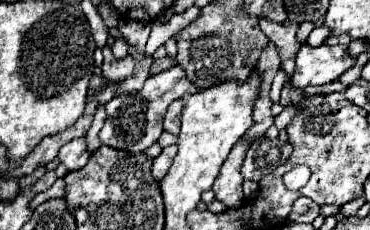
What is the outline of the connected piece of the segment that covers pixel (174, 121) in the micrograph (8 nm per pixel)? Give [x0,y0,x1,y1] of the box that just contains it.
[164,100,182,134]

